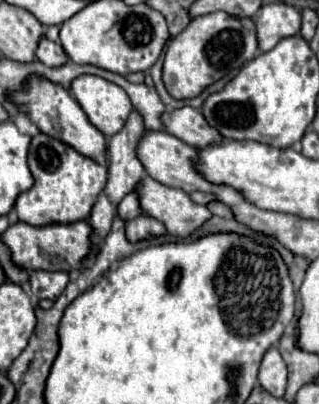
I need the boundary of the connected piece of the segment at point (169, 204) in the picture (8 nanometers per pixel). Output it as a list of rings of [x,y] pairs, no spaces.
[[[145,177],[137,185],[141,207],[155,219],[163,221],[167,231],[179,239],[189,237],[213,215],[205,205],[191,203],[185,191],[173,189]]]

